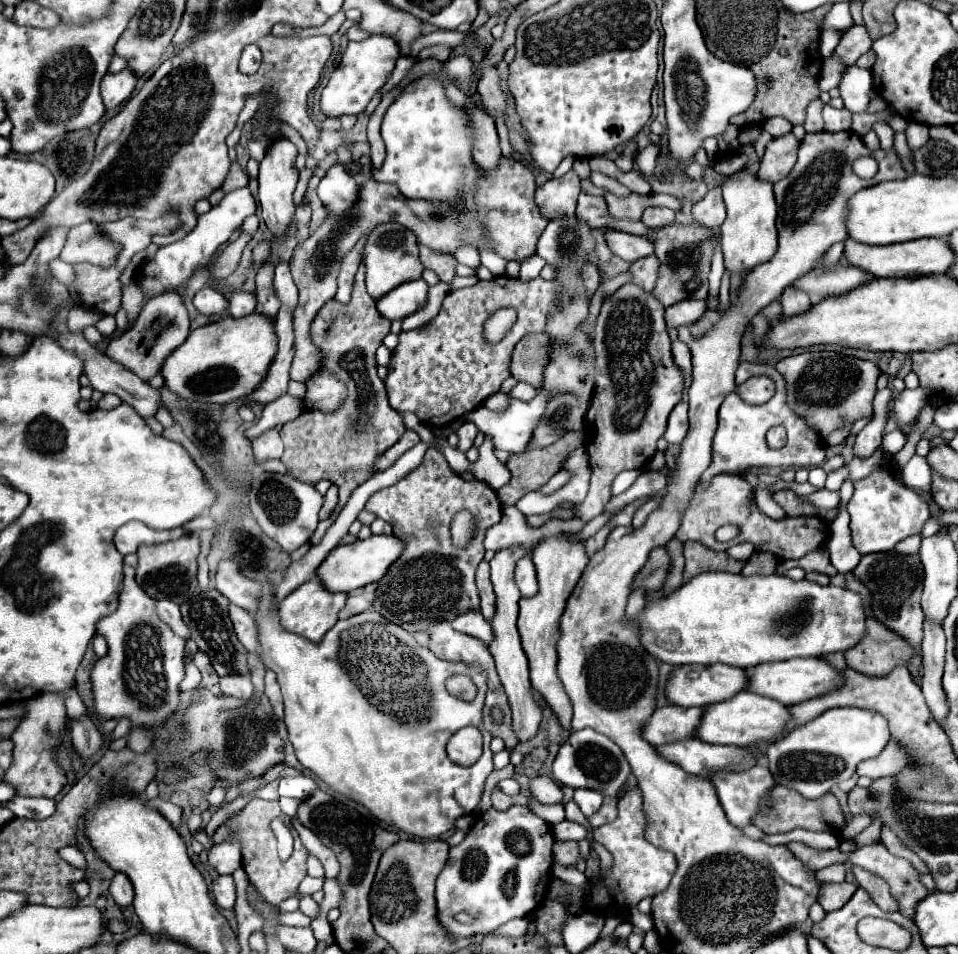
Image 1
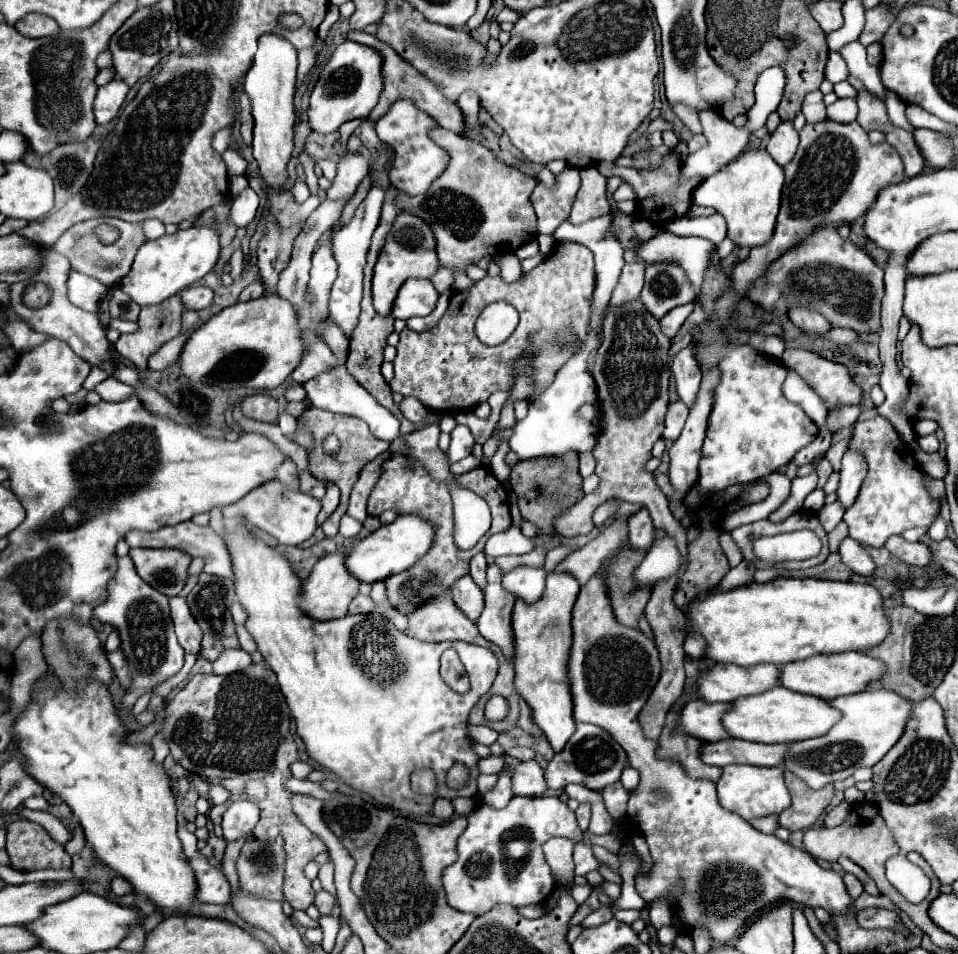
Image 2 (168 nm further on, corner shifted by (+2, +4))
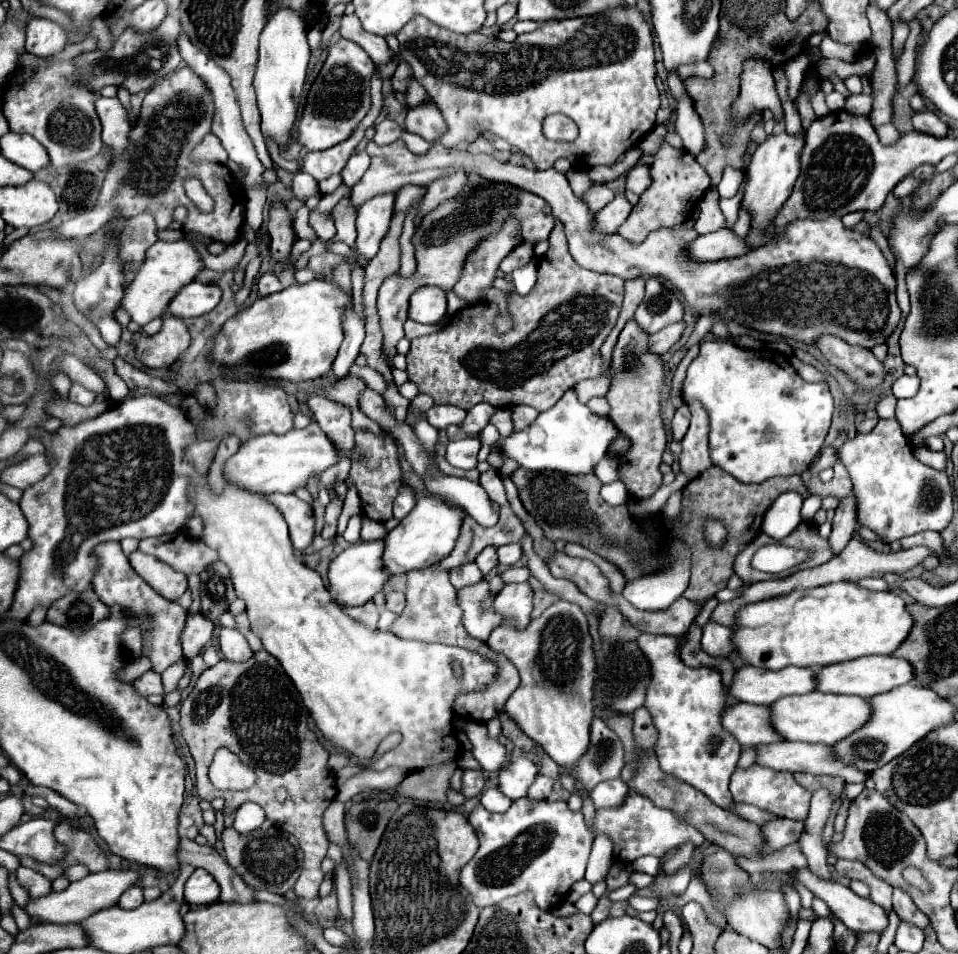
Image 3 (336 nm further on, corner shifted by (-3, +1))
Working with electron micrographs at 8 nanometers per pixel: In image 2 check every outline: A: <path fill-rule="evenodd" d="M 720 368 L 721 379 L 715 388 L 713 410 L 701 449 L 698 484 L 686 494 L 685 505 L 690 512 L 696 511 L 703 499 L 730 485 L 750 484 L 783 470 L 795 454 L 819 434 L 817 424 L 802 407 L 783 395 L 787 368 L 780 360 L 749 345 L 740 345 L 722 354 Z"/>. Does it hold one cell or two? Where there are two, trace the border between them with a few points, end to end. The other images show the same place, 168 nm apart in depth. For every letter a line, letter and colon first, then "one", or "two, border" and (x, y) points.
A: one

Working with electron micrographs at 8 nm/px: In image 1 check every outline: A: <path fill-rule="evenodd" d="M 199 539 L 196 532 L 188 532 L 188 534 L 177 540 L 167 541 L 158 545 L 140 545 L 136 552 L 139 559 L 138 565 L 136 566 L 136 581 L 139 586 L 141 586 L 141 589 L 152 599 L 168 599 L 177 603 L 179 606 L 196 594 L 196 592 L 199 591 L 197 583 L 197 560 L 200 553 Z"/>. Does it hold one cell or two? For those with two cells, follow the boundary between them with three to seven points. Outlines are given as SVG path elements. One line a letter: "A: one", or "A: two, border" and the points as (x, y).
A: one

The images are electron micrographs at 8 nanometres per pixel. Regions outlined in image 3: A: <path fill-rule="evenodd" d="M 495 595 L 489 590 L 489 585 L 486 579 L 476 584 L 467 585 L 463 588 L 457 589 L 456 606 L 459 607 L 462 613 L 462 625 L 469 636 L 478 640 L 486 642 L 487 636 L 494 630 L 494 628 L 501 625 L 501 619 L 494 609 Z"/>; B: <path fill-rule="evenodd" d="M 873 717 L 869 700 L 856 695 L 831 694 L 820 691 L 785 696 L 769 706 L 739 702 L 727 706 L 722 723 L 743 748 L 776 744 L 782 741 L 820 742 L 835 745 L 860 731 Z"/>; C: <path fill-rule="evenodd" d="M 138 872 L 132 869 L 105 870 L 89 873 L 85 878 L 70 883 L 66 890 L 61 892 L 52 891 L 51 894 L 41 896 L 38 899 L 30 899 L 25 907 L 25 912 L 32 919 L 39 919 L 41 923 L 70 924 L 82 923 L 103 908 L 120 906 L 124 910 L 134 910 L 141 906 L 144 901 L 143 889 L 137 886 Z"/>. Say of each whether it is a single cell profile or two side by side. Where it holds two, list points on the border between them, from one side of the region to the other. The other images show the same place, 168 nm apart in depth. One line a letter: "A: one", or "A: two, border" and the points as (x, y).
A: one
B: two, border (770, 707), (771, 724), (785, 740)
C: two, border (135, 885), (129, 887), (118, 898), (117, 904)

